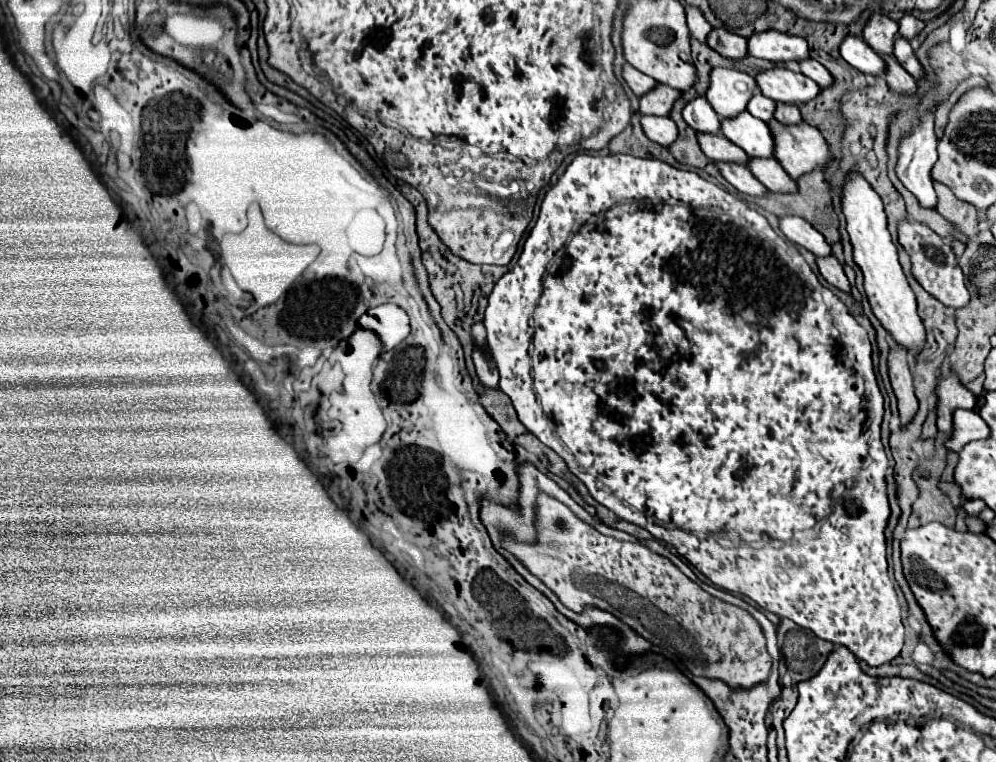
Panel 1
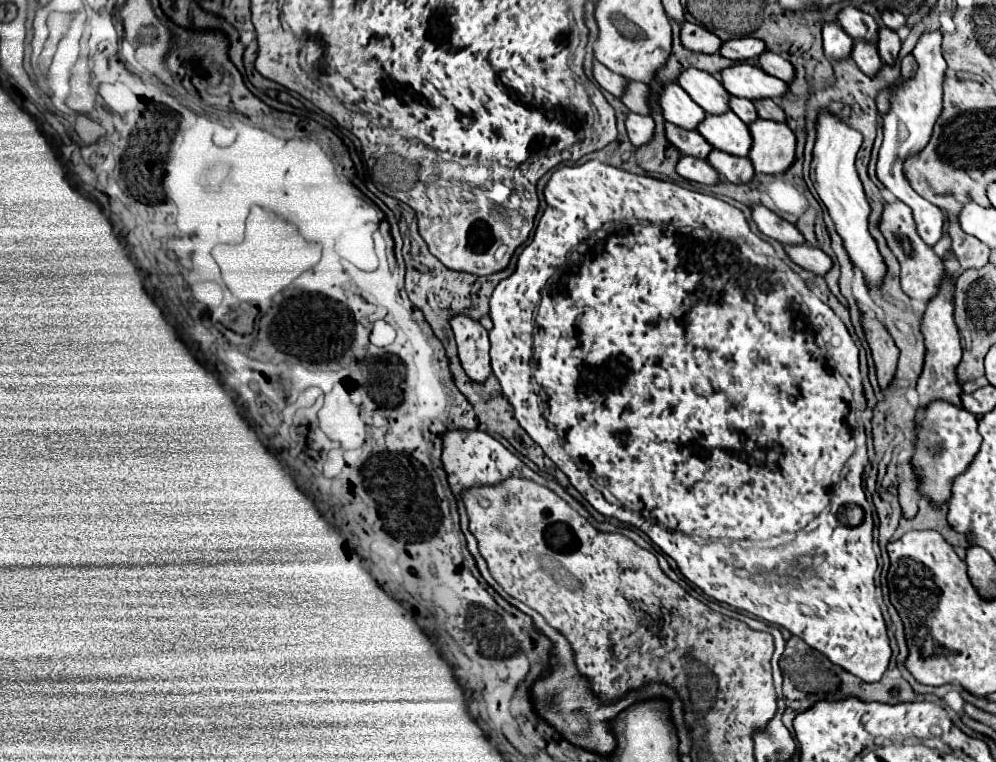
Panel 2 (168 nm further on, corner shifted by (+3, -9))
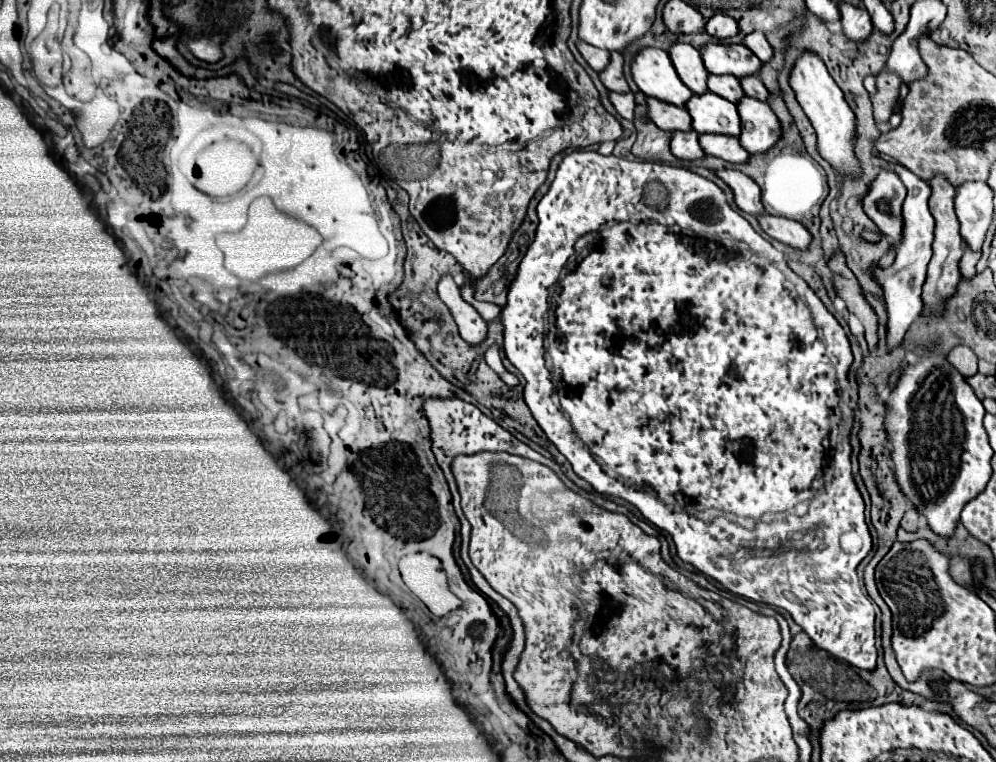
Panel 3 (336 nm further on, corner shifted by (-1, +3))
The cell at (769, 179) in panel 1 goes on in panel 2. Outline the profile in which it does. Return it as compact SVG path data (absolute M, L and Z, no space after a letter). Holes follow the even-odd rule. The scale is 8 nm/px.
M711 151L707 161L713 169L717 169L719 175L723 175L731 183L749 183L751 177L755 175L749 157L737 157L737 155L729 155L721 151Z

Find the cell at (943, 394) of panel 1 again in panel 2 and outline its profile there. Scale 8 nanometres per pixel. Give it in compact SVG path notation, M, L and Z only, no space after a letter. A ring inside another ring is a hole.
M945 271L939 291L933 295L933 299L927 301L927 309L923 313L923 321L921 321L921 333L925 337L925 365L923 371L919 375L917 381L917 391L919 391L919 399L921 399L921 407L927 405L929 401L935 399L945 399L951 401L955 405L961 405L961 387L957 383L957 375L955 375L955 367L961 361L961 345L959 345L959 333L953 321L953 293L955 293L955 285L953 285L953 277Z

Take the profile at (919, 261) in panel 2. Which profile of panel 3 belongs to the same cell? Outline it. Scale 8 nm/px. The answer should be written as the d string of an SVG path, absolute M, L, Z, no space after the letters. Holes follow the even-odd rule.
M881 171L865 195L865 213L875 221L881 233L891 239L892 246L879 260L882 269L889 267L896 256L897 245L903 237L903 201L907 189L895 171Z

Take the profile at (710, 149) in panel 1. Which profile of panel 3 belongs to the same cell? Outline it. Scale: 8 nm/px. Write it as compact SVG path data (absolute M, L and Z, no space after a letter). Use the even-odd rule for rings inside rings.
M653 97L647 99L649 103L649 117L651 121L663 129L663 131L693 131L693 121L687 113L687 109L681 109L681 107L675 107L675 105L669 105L665 101L657 101Z

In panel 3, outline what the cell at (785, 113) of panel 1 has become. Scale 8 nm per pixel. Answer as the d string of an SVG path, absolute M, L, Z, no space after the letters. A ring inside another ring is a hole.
M743 77L741 83L743 83L743 89L747 91L749 97L759 99L759 101L767 101L769 99L769 91L765 89L765 85L763 85L763 81L759 77Z

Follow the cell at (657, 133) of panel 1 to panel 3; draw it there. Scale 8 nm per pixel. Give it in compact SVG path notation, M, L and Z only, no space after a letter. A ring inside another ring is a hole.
M611 93L611 103L615 105L621 117L633 121L635 117L635 95L633 93Z

